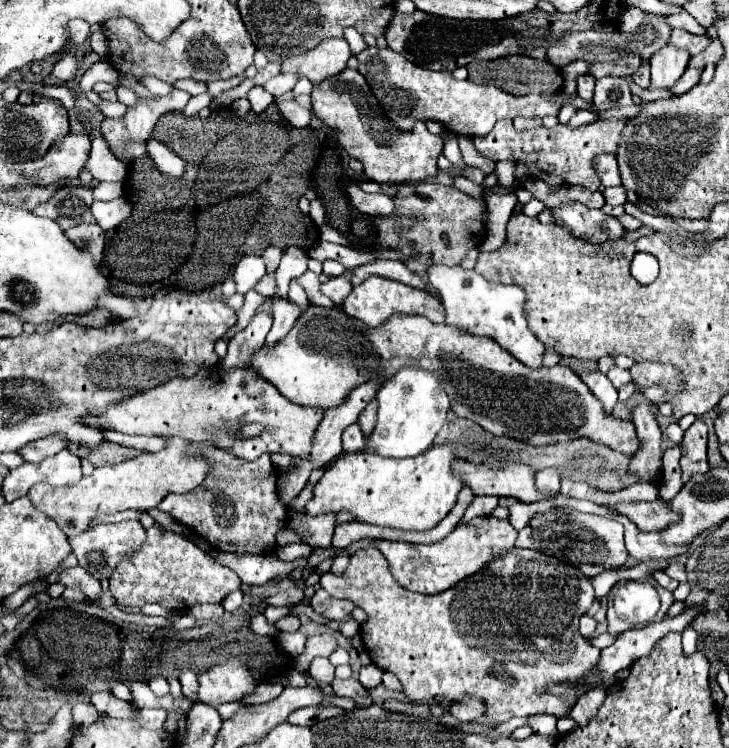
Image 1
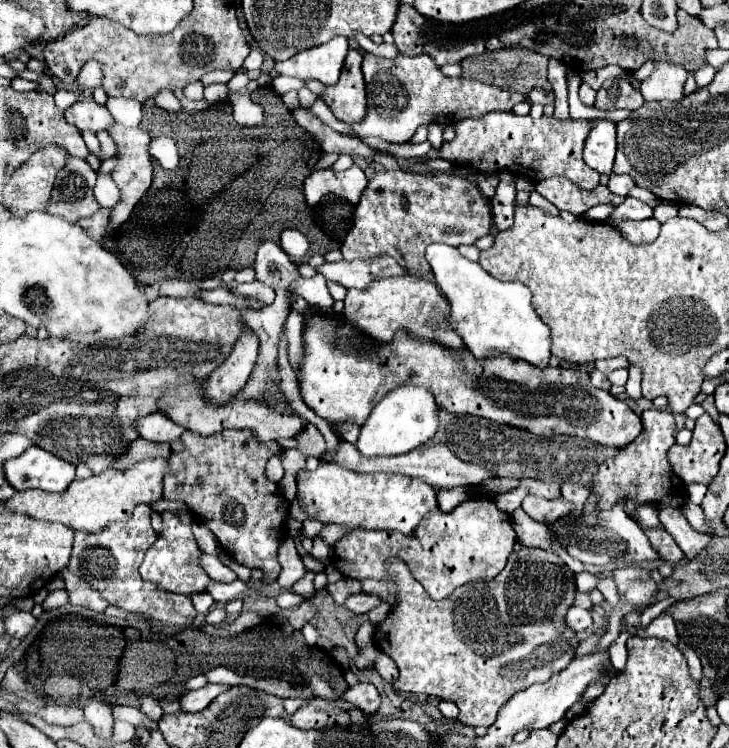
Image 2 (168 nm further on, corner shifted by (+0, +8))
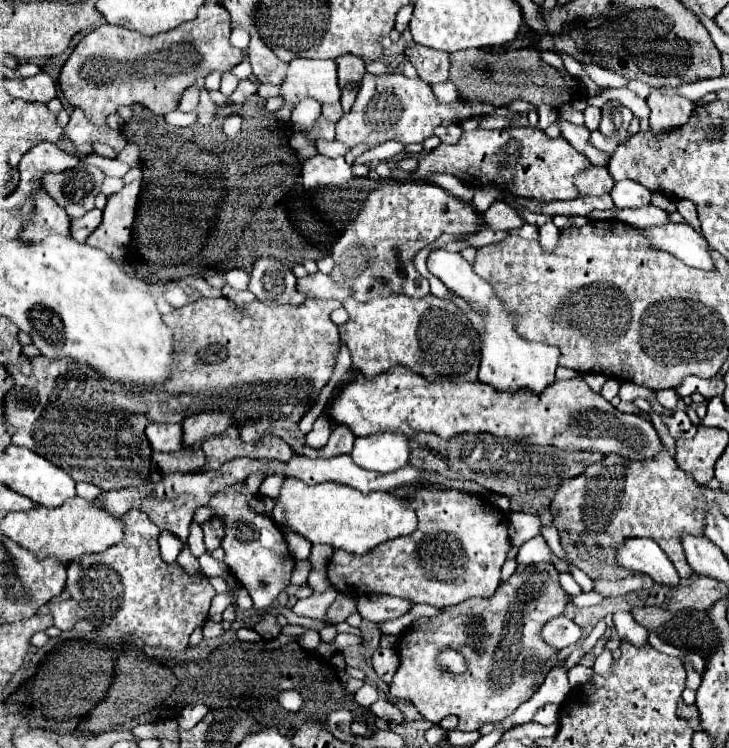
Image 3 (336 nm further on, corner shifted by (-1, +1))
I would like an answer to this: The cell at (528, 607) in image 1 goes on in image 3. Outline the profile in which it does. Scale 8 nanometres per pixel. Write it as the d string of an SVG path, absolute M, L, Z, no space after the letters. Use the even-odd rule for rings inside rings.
M540 563L536 567L524 567L522 573L522 585L514 585L512 597L502 599L502 587L488 599L470 599L466 603L458 603L444 613L432 617L432 623L428 627L412 625L408 631L404 631L400 643L398 643L398 655L400 655L400 667L390 683L390 695L396 699L410 699L414 707L422 713L424 719L438 723L446 715L458 717L458 729L460 731L478 731L484 723L496 723L504 717L508 717L516 707L520 707L524 701L528 701L538 687L544 683L546 673L556 667L556 651L552 647L546 647L540 637L542 623L546 623L552 617L558 617L566 603L568 595L562 591L558 583L558 571L552 563ZM444 647L454 647L456 651L462 651L468 671L466 675L450 675L438 669L436 655Z

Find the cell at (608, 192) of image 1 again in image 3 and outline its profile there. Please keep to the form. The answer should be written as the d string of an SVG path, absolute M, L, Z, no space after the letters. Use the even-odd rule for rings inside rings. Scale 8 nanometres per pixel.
M618 181L612 189L612 199L616 207L644 207L652 199L652 191L636 181Z

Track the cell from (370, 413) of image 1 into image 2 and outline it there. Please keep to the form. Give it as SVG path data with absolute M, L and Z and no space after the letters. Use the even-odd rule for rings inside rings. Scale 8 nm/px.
M325 312L305 318L299 376L301 398L317 416L337 422L353 420L359 426L389 388L413 380L433 388L439 408L451 414L489 418L539 436L571 434L603 446L623 448L643 430L639 416L611 392L595 388L587 372L561 366L537 368L507 354L477 360L467 348L453 350L405 330L397 330L389 344L381 344L343 316ZM313 370L323 370L323 374L313 374ZM329 380L337 380L331 394Z

